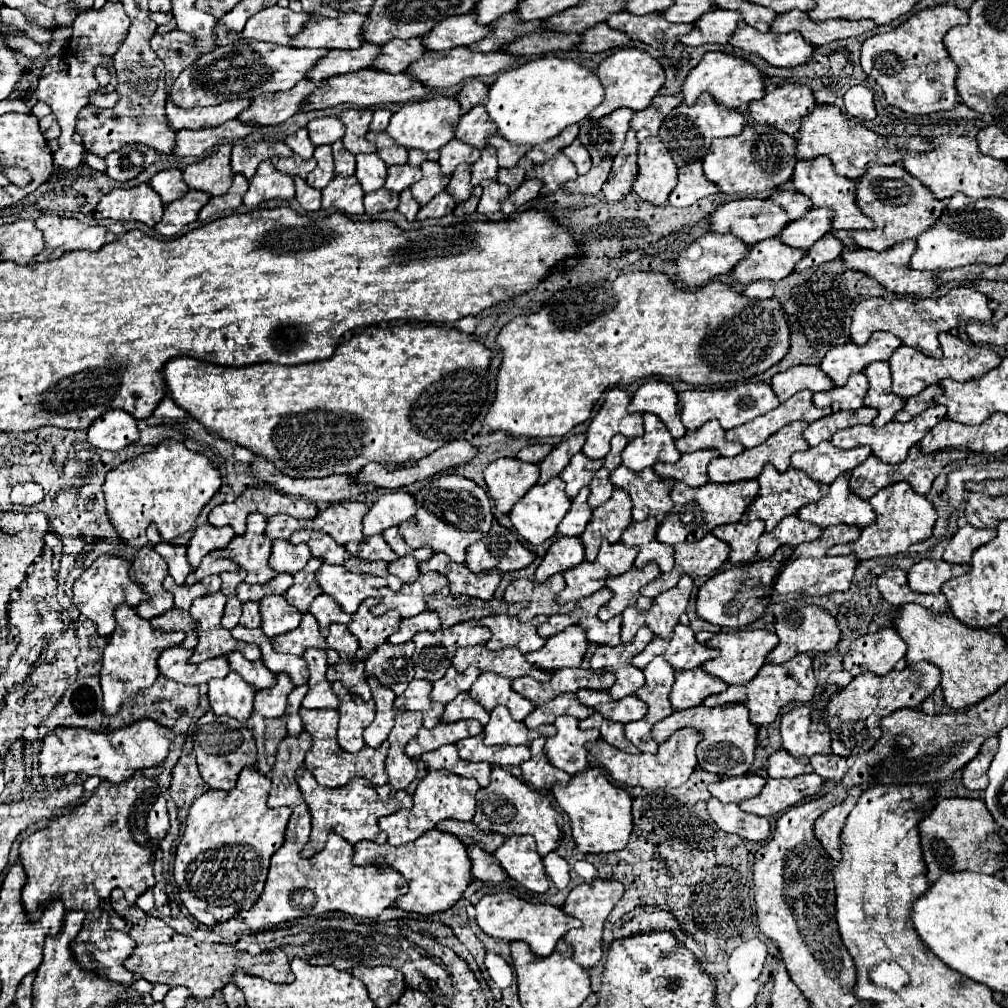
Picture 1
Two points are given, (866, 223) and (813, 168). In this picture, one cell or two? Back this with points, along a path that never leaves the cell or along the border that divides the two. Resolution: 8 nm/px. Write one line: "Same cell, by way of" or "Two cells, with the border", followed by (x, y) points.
Same cell, by way of (822, 185)

